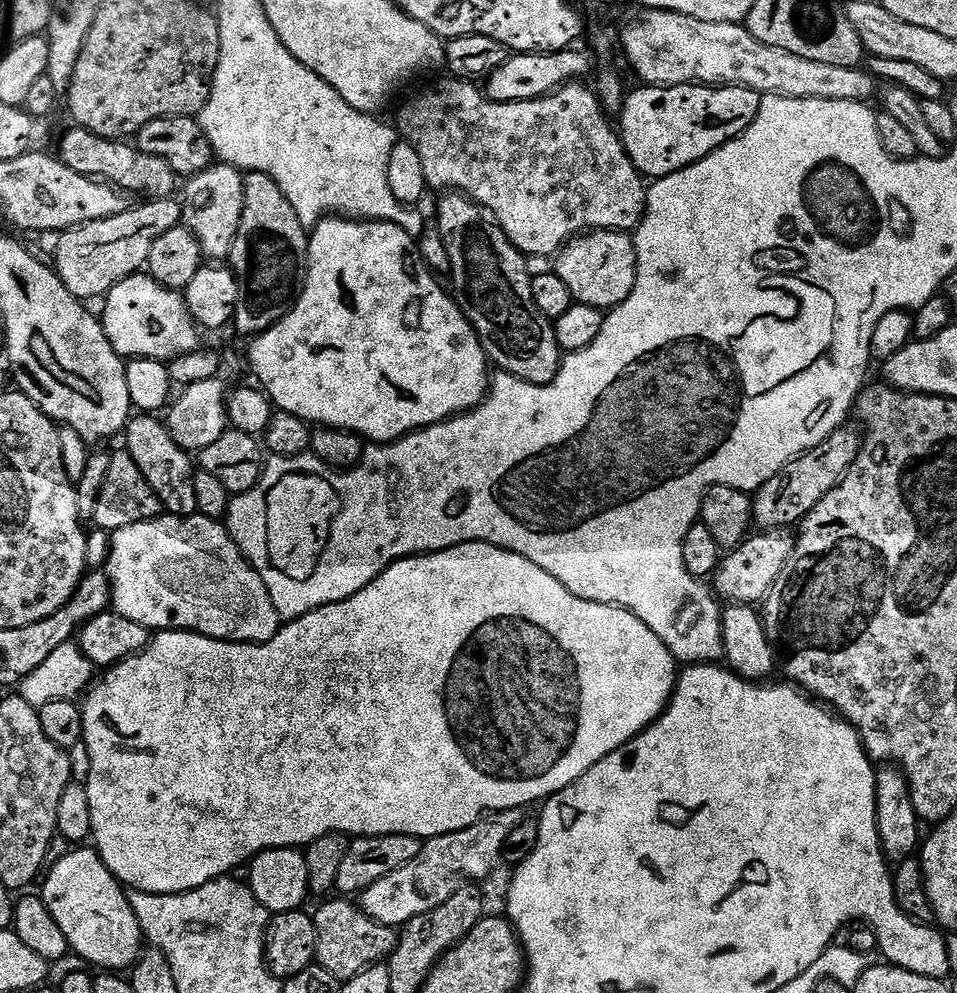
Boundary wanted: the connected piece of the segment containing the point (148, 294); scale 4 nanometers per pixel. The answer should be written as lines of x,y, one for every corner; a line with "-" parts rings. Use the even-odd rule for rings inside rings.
137,274
118,282
118,286
108,291
103,304
104,333
122,358
171,362
177,356
185,356
201,347
201,333
184,304
183,295
179,291
162,287
147,274

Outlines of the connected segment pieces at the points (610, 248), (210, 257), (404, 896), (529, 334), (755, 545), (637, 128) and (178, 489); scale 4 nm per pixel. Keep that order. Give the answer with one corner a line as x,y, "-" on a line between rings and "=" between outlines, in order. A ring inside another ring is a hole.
597,230
572,237
554,260
554,270
570,290
573,301
601,310
617,308
634,290
636,242
629,233
=
214,162
211,167
191,177
182,195
182,224
194,234
200,255
208,262
224,262
232,255
238,222
242,222
245,173
228,164
=
518,808
505,812
491,813
472,824
466,830
458,830
454,834
442,834
433,840
423,841
418,858
414,862
406,862
406,866
398,866
394,874
386,874
386,878
378,878
374,886
359,893
358,903
364,913
374,918
387,928
399,929
410,922
410,918
418,918
418,914
426,914
438,906
442,906
458,889
466,884
481,882
501,863
504,855
504,843
514,830
526,819
525,813
=
463,194
441,196
444,197
436,208
434,224
443,236
445,248
449,254
450,280
452,280
450,291
462,314
478,334
482,350
499,371
517,376
519,380
525,380
531,384
554,382
562,363
562,349
556,337
553,321
545,318
542,310
534,306
533,273
528,272
529,261
524,253
516,249
514,242
506,238
506,234
496,225
496,221
479,204
469,200
=
770,528
757,531
755,534
749,535
731,549
721,559
720,565
715,570
715,595
721,601
728,600
724,602
729,605
759,605
770,594
774,582
778,582
778,574
782,574
782,570
792,553
794,536
791,531
782,528
=
679,84
673,88
640,86
637,92
629,91
624,97
624,106
618,116
620,119
618,135
624,142
628,157
634,162
641,176
645,178
669,176
706,158
735,136
743,136
758,114
761,99
761,93
755,92
752,88
703,84
=
136,414
128,421
127,436
126,451
138,462
138,470
142,470
142,478
150,482
150,490
158,494
161,509
174,516
197,515
198,497
194,494
197,469
193,457
174,442
167,423
152,414

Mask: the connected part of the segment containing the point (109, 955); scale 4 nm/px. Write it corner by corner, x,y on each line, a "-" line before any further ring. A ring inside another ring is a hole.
80,846
75,850
68,850
64,857
47,869
44,880
42,899
44,905
54,914
54,922
62,926
62,934
66,934
66,942
73,953
77,952
88,965
96,970
107,970
117,974
131,969
136,963
142,949
145,947
144,932
138,926
138,918
128,901
128,892
123,884
117,880
111,870
102,862
100,853
92,846

